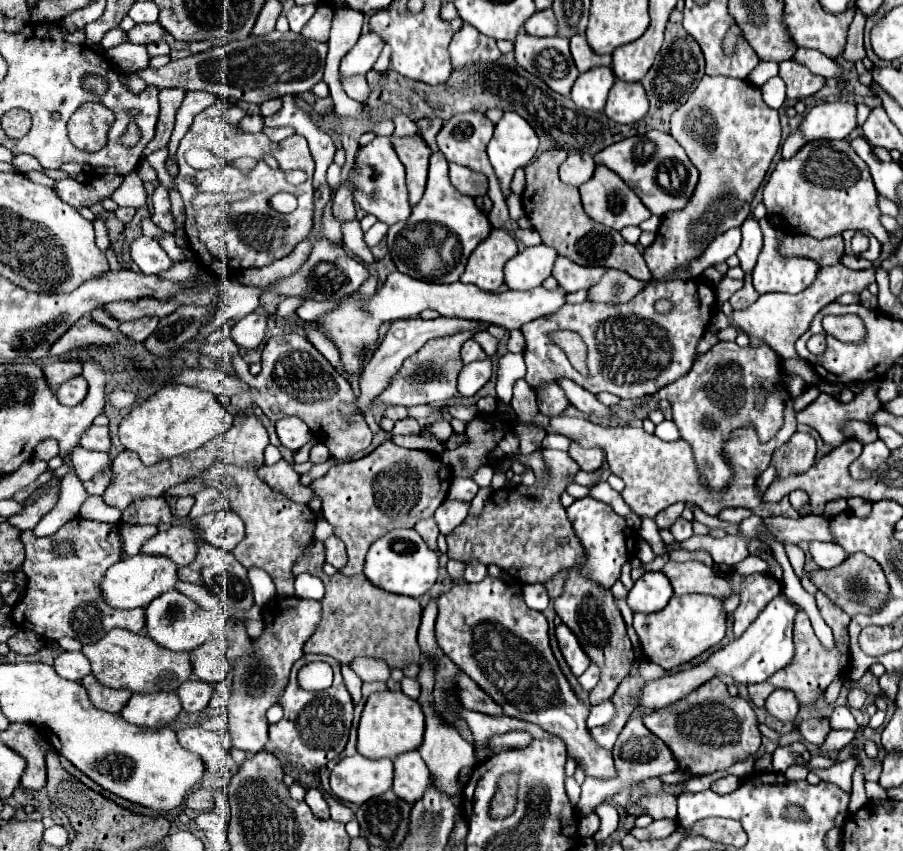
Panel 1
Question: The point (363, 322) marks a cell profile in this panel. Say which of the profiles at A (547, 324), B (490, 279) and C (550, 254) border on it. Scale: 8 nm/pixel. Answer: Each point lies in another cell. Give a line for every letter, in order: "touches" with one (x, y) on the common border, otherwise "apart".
A: touches (541, 315)
B: touches (478, 287)
C: touches (524, 290)

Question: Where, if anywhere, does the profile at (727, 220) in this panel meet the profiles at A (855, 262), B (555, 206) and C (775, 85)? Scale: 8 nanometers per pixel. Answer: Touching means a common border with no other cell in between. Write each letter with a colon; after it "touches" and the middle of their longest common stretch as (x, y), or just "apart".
A: apart
B: touches (650, 271)
C: touches (765, 102)

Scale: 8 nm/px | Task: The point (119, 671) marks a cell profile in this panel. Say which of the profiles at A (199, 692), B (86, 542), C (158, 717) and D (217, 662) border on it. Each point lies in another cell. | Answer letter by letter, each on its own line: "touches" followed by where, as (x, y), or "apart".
A: touches (183, 682)
B: touches (111, 629)
C: touches (154, 691)
D: touches (191, 664)

